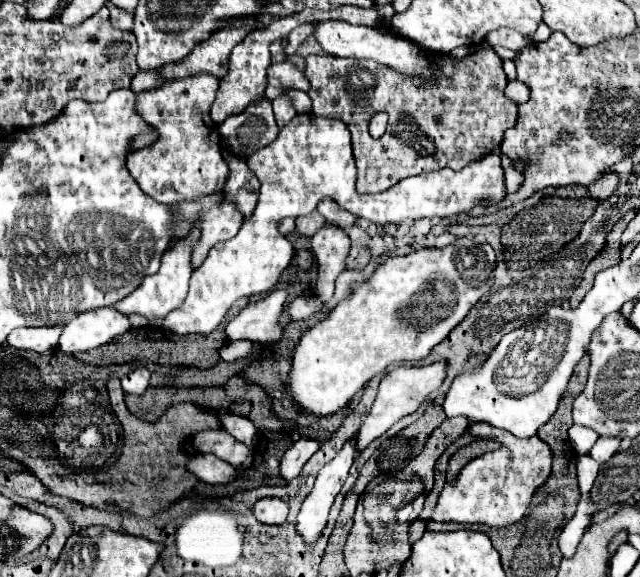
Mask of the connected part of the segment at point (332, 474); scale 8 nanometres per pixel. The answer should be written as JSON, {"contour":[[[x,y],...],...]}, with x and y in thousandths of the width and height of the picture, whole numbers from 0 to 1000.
{"contour":[[[539,766],[536,780],[502,811],[502,818],[492,828],[492,842],[477,863],[470,887],[464,894],[464,925],[473,932],[480,946],[489,946],[495,932],[502,929],[505,915],[511,912],[514,884],[533,853],[533,842],[539,839],[542,818],[555,797],[558,780],[552,776],[552,766]]]}

